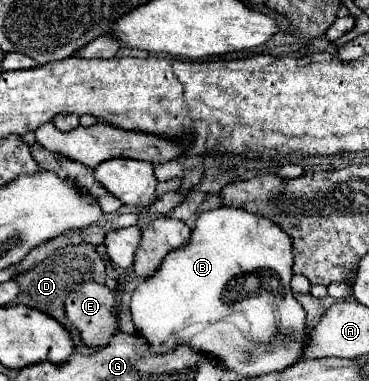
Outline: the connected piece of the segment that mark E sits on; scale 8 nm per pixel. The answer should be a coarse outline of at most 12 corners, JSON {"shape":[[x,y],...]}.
{"shape":[[91,282],[63,302],[69,322],[93,350],[119,322],[113,290]]}

